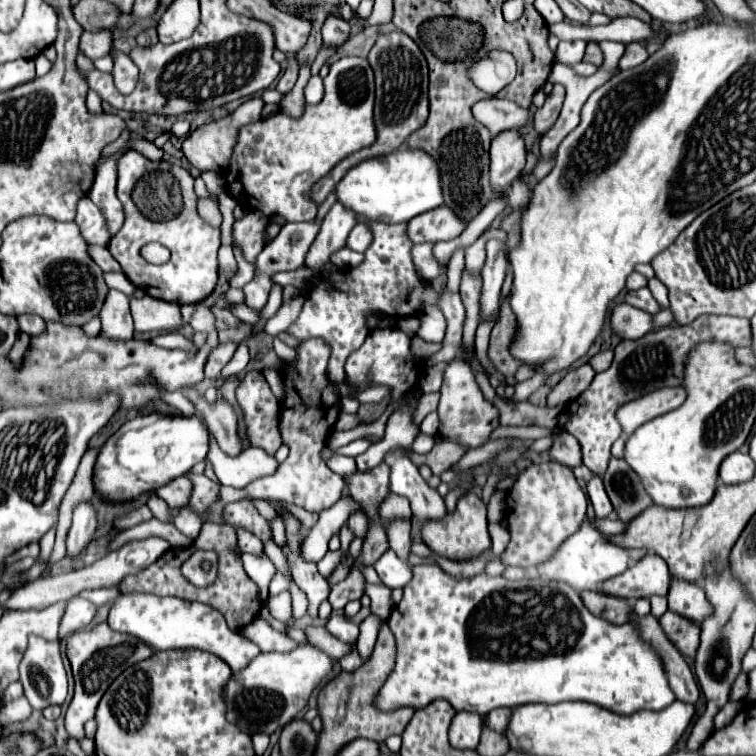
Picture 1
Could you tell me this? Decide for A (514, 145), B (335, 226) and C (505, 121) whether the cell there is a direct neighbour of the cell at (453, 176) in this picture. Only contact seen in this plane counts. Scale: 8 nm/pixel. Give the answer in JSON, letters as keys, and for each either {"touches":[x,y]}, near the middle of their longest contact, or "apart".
{"A":{"touches":[489,166]},"B":"apart","C":{"touches":[476,119]}}

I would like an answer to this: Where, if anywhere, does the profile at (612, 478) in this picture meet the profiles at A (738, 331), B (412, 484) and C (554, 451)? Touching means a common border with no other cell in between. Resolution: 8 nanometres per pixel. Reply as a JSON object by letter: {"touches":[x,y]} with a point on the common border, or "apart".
{"A":{"touches":[607,465]},"B":"apart","C":"apart"}

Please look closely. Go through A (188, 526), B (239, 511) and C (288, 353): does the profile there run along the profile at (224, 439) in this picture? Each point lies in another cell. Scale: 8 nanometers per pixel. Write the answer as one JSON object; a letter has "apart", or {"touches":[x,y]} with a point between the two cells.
{"A":"apart","B":"apart","C":"apart"}

